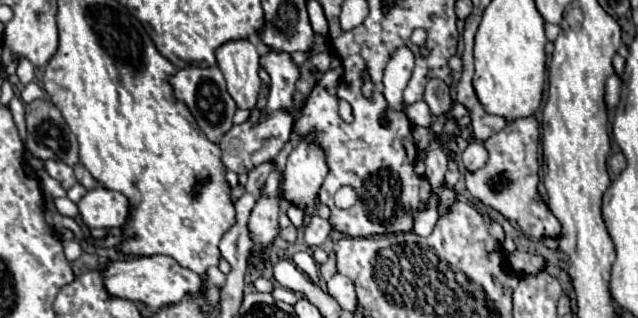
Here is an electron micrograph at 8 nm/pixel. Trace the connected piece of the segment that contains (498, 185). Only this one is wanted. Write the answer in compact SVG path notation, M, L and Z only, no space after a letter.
M526 117L508 123L500 133L488 137L484 147L490 153L488 163L480 171L464 171L466 187L474 199L486 207L496 209L508 221L516 223L522 233L530 239L540 237L560 237L560 221L554 217L546 201L538 193L538 121L536 117Z

